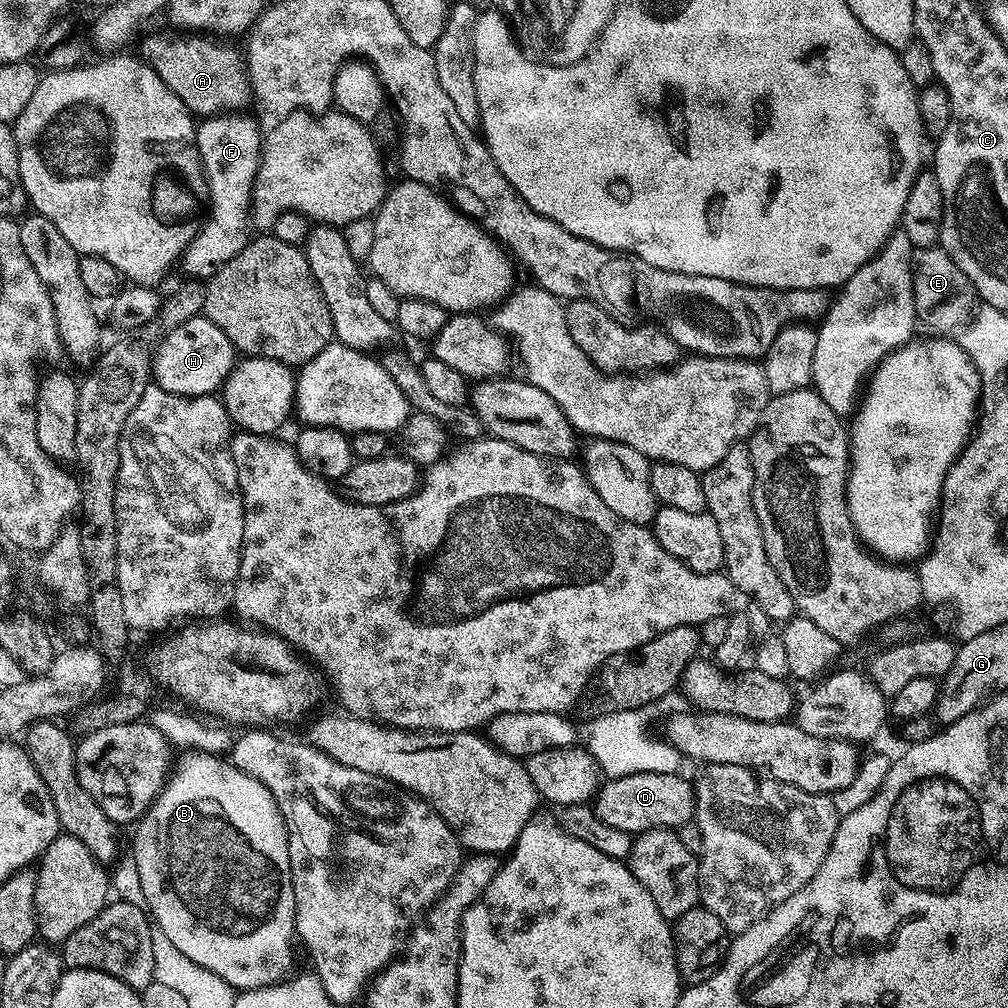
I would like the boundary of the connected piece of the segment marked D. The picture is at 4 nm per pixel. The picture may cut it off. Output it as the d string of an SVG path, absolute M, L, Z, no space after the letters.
M636 773L628 777L605 779L594 796L596 816L606 826L631 834L648 832L652 828L673 830L693 819L696 810L694 788L677 773Z

